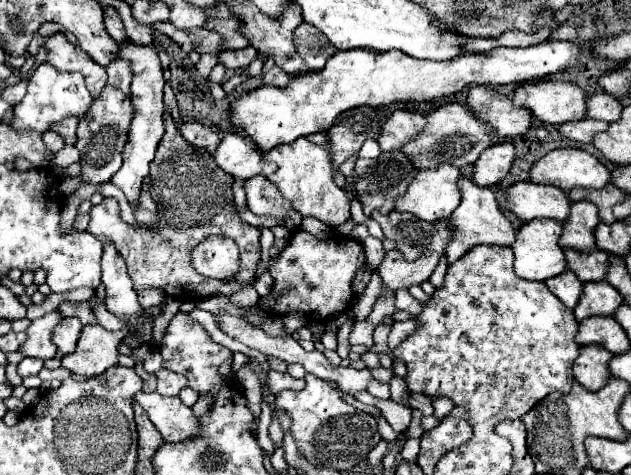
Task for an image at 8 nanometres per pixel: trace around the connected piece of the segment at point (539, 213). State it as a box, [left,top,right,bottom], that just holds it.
[506,182,570,222]

